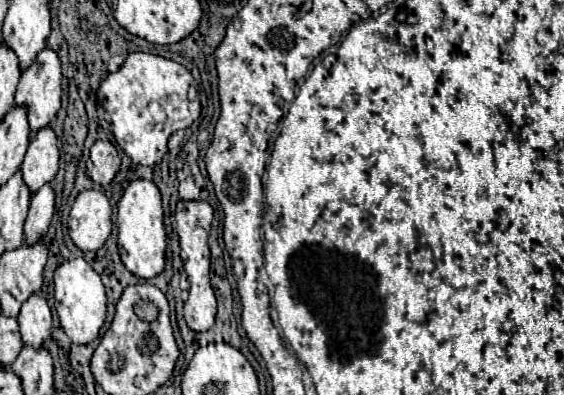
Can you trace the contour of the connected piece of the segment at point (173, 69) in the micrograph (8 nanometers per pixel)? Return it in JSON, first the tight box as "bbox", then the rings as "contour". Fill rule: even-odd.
{"bbox":[97,52,198,166],"contour":[[[146,52],[128,54],[120,70],[108,74],[108,78],[100,84],[97,103],[110,114],[114,138],[132,162],[142,166],[158,164],[168,152],[166,142],[170,134],[180,128],[188,128],[198,118],[198,110],[188,108],[190,102],[186,94],[190,84],[192,74],[182,64]],[[184,106],[186,118],[180,118],[180,108]]]}

